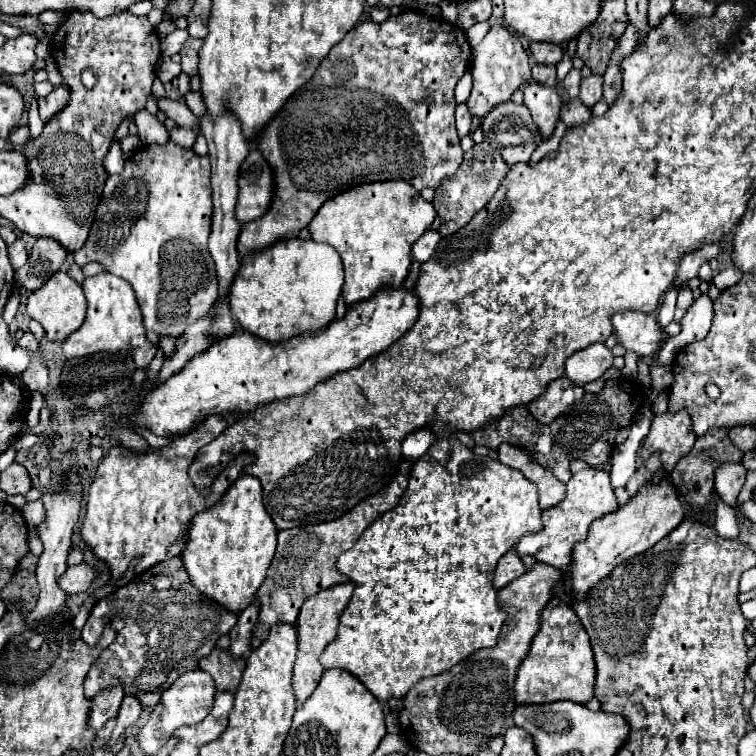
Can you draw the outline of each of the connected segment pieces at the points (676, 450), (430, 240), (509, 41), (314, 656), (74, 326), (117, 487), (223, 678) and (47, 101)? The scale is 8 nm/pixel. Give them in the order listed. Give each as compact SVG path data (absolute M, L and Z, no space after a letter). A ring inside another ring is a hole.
M685 410L677 414L659 414L653 418L651 430L645 436L639 456L645 460L647 456L659 452L663 468L667 472L673 472L679 458L683 458L695 444L697 436L691 430L691 418ZM693 436L693 440L691 440Z
M427 230L427 232L413 244L413 250L411 250L411 252L413 252L413 260L425 262L425 260L433 254L439 238L441 238L441 236L439 236L437 230Z
M491 24L491 30L481 44L473 48L473 90L467 100L469 112L473 116L485 116L493 106L507 102L515 90L531 80L529 54L519 42L519 36L505 28L503 24Z
M345 582L345 584L337 584L335 588L327 588L321 590L319 594L311 596L305 600L299 618L297 618L297 660L295 660L295 668L293 668L293 692L295 692L295 700L301 706L317 688L317 682L321 680L323 674L323 666L319 664L319 656L325 650L325 646L335 638L337 626L339 626L339 616L345 610L349 598L353 592L353 584Z
M61 270L55 272L39 290L31 292L27 298L27 314L45 328L47 340L63 342L75 330L79 330L81 324L85 322L85 308L87 308L87 300L83 296L81 286Z
M227 414L225 416L209 416L191 434L171 438L171 444L161 448L161 454L135 454L135 452L125 450L123 446L113 446L109 450L109 454L103 458L103 462L97 468L95 480L89 486L87 512L85 512L83 526L81 526L81 538L93 550L95 558L103 560L109 566L111 582L121 580L133 560L139 560L135 564L135 574L137 574L137 572L145 572L147 568L151 568L167 558L183 554L185 540L187 540L187 528L189 528L193 516L207 510L209 506L213 506L211 496L209 496L211 490L197 492L187 476L187 468L189 468L193 456L197 454L197 450L205 444L209 444L213 438L217 438L227 428L227 422L229 422L227 418L231 420L231 416L227 416Z
M213 650L207 658L199 660L199 668L213 676L217 692L235 692L245 670L245 660L233 658L229 652Z
M55 86L53 92L47 98L39 98L39 114L41 120L47 122L55 112L59 112L69 100L69 92L67 86Z

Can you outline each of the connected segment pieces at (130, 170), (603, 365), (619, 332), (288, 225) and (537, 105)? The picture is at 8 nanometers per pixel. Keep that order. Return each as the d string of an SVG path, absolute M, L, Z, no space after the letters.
M173 142L165 146L149 144L137 150L117 176L109 176L103 188L101 202L95 212L91 232L81 250L77 250L75 264L99 262L107 272L127 280L137 296L143 312L143 324L157 336L179 338L189 324L203 318L219 296L219 280L215 276L215 262L207 250L207 236L211 234L211 166L207 156L195 156L193 150L181 148Z
M597 342L587 346L585 350L575 352L565 360L565 376L575 386L585 386L587 382L593 382L603 376L607 368L613 364L613 354L605 344Z
M621 312L611 318L617 344L639 356L651 356L659 350L661 328L653 314Z
M399 14L399 16L389 16L389 20L385 20L383 24L375 24L375 22L363 22L359 26L355 26L351 32L347 32L347 36L335 44L331 48L331 52L327 54L327 58L321 62L319 70L315 72L315 76L311 78L311 82L307 82L299 92L295 92L287 104L281 108L281 112L267 124L267 128L263 130L263 136L257 144L257 148L263 152L263 156L269 160L269 164L273 166L275 172L275 198L273 204L269 208L269 212L257 220L251 220L247 224L243 224L239 240L237 240L237 254L239 254L239 262L251 254L251 252L259 252L265 250L281 240L287 238L295 238L317 214L317 210L329 200L329 196L335 196L339 192L345 192L353 186L365 184L365 182L377 182L377 180L405 180L409 182L415 190L423 190L423 188L437 188L441 184L441 180L445 180L447 176L451 176L461 160L463 160L463 150L459 146L459 136L455 130L455 84L459 82L459 78L463 76L463 72L467 70L471 62L471 46L465 38L465 32L459 26L447 24L443 20L433 20L427 14Z
M527 84L525 86L525 106L529 108L533 122L539 126L539 132L543 140L549 140L555 132L559 110L561 110L561 98L557 96L555 88L543 86L543 84Z

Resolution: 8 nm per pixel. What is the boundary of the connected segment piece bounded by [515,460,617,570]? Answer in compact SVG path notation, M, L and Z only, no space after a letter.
M583 460L571 462L571 480L567 482L567 496L561 504L543 510L543 530L539 534L527 534L515 544L515 552L523 556L533 556L537 562L545 562L553 568L565 570L571 562L571 548L575 542L585 540L587 530L593 520L615 512L617 500L609 484L609 474L601 468L591 468Z

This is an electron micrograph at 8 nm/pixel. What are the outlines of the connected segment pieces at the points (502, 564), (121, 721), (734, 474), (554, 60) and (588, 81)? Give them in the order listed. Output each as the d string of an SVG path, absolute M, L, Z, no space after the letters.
M509 550L509 552L499 560L499 564L497 564L497 568L495 568L493 584L495 584L497 590L501 590L503 586L507 586L511 580L519 578L521 574L525 574L523 562L521 562L521 558L519 558L513 550Z
M125 696L123 698L123 704L119 708L119 714L117 714L117 726L113 730L113 736L109 740L109 746L111 744L117 744L117 740L125 734L125 730L135 724L135 720L141 714L141 710L143 710L143 706L139 704L139 700L135 700L133 696Z
M723 464L715 472L715 492L727 506L737 506L737 496L745 484L747 470L741 464Z
M535 42L529 46L531 56L537 64L547 64L547 66L557 66L563 58L563 48L557 44L547 44L547 42Z
M595 74L581 80L581 94L579 94L579 100L581 100L587 108L593 108L593 104L603 98L601 84L603 84L603 78L601 78L601 76L595 76Z

